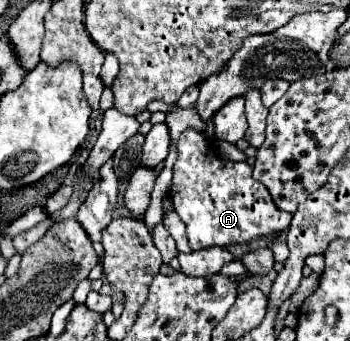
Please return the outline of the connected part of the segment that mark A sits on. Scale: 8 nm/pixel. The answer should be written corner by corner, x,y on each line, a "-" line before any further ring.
189,127
181,133
177,147
179,157
173,167
169,197
177,215
187,225
189,247
193,251
203,251
213,245
227,247
231,243
249,243
271,233
283,233
289,227
293,215
277,209
269,191
253,179
253,169
247,163
217,157
207,133

